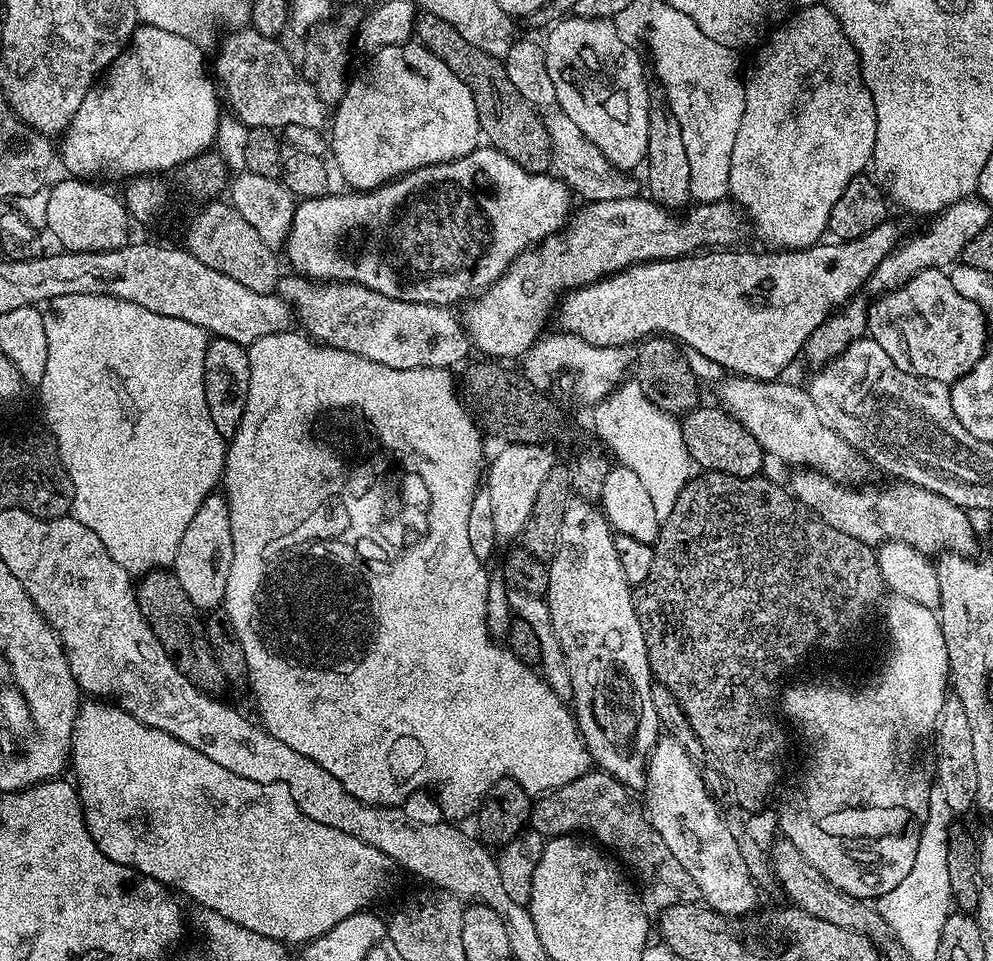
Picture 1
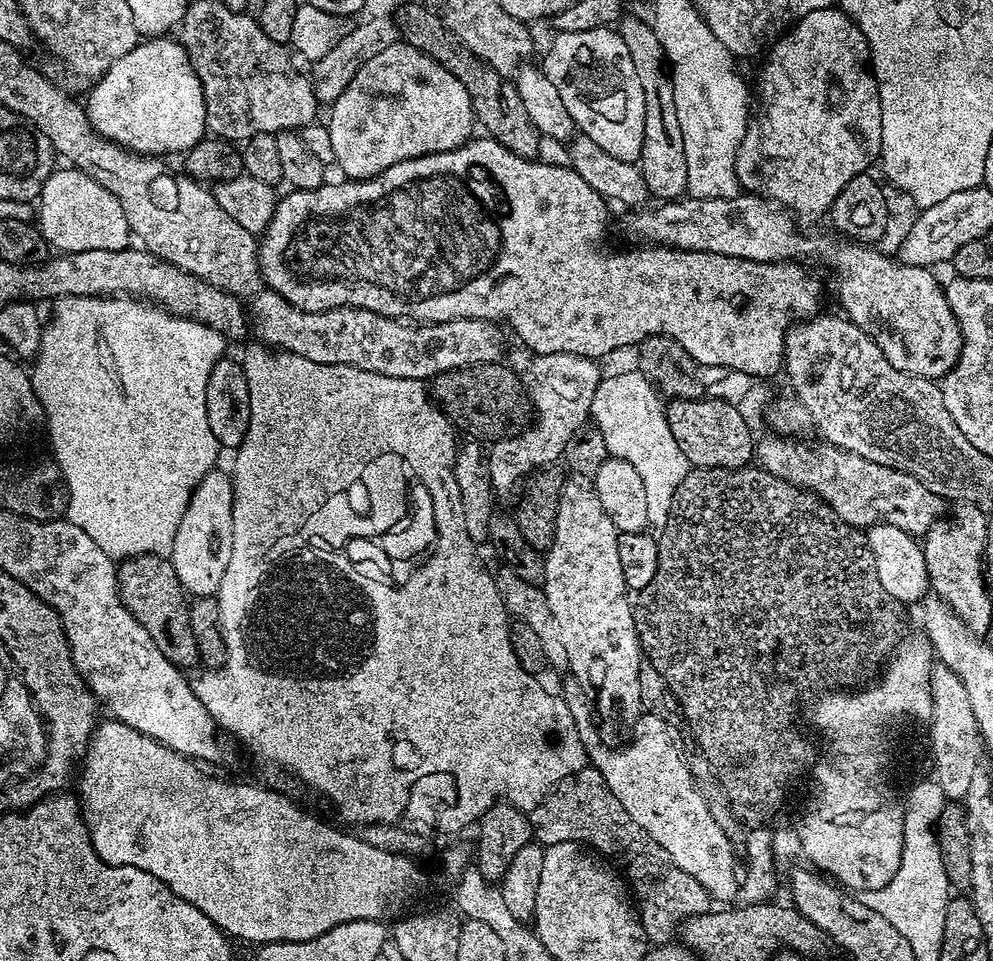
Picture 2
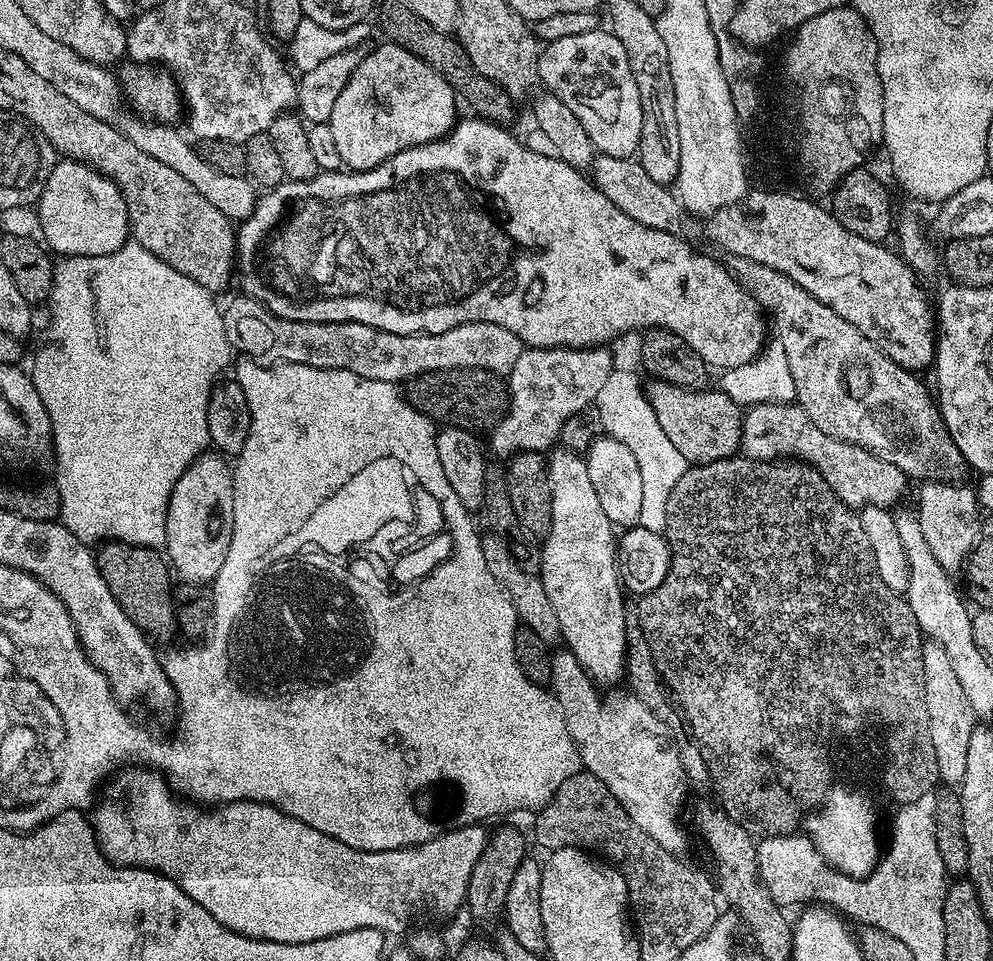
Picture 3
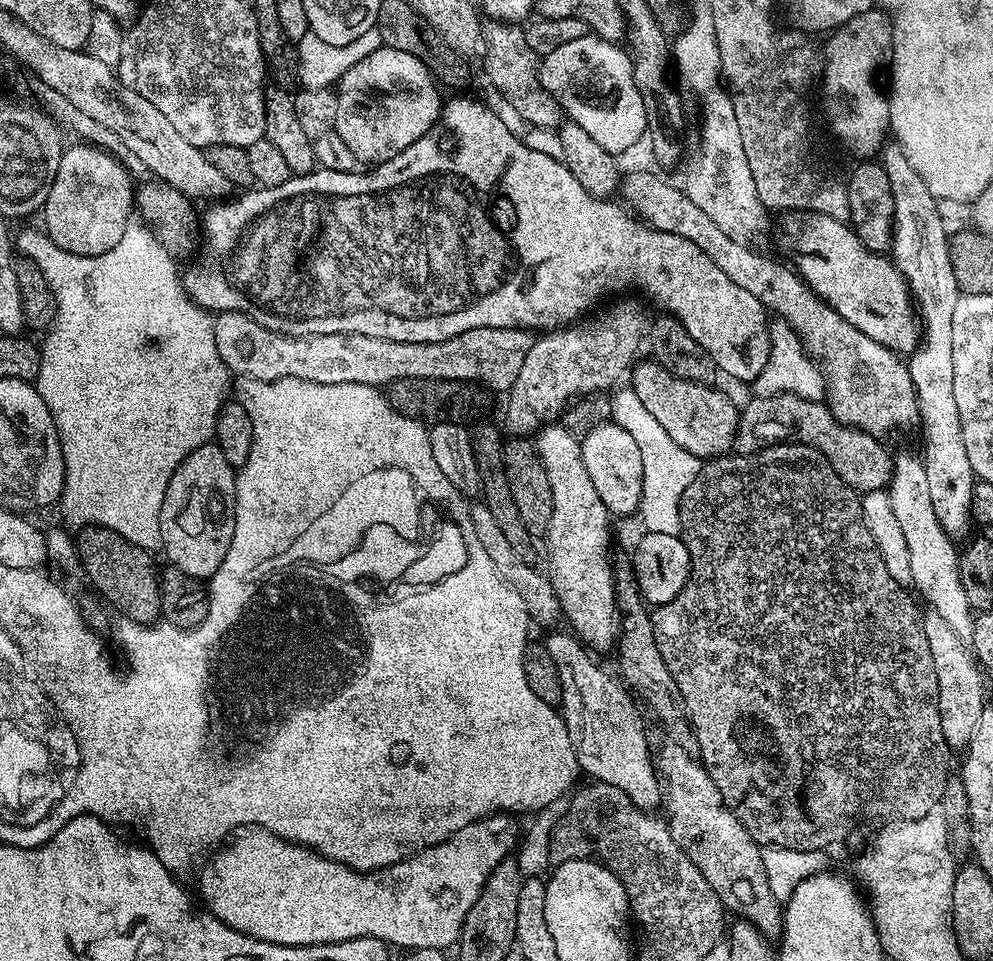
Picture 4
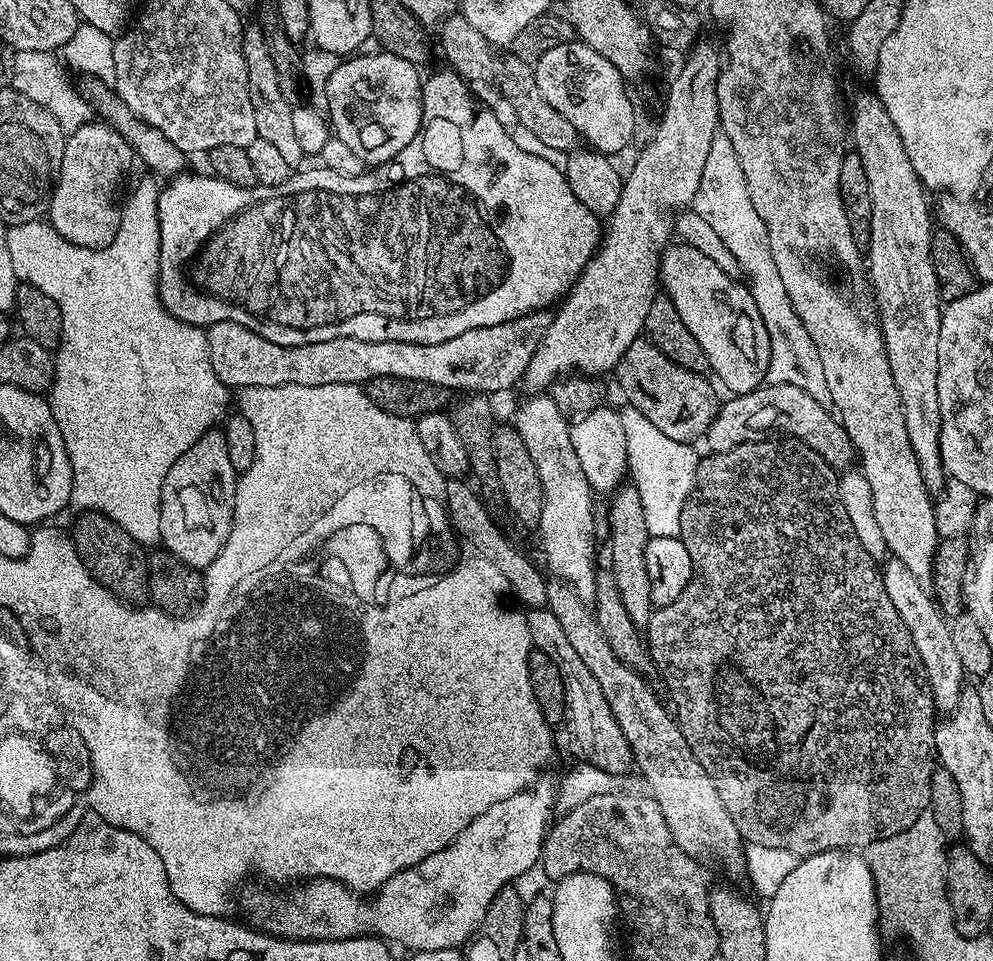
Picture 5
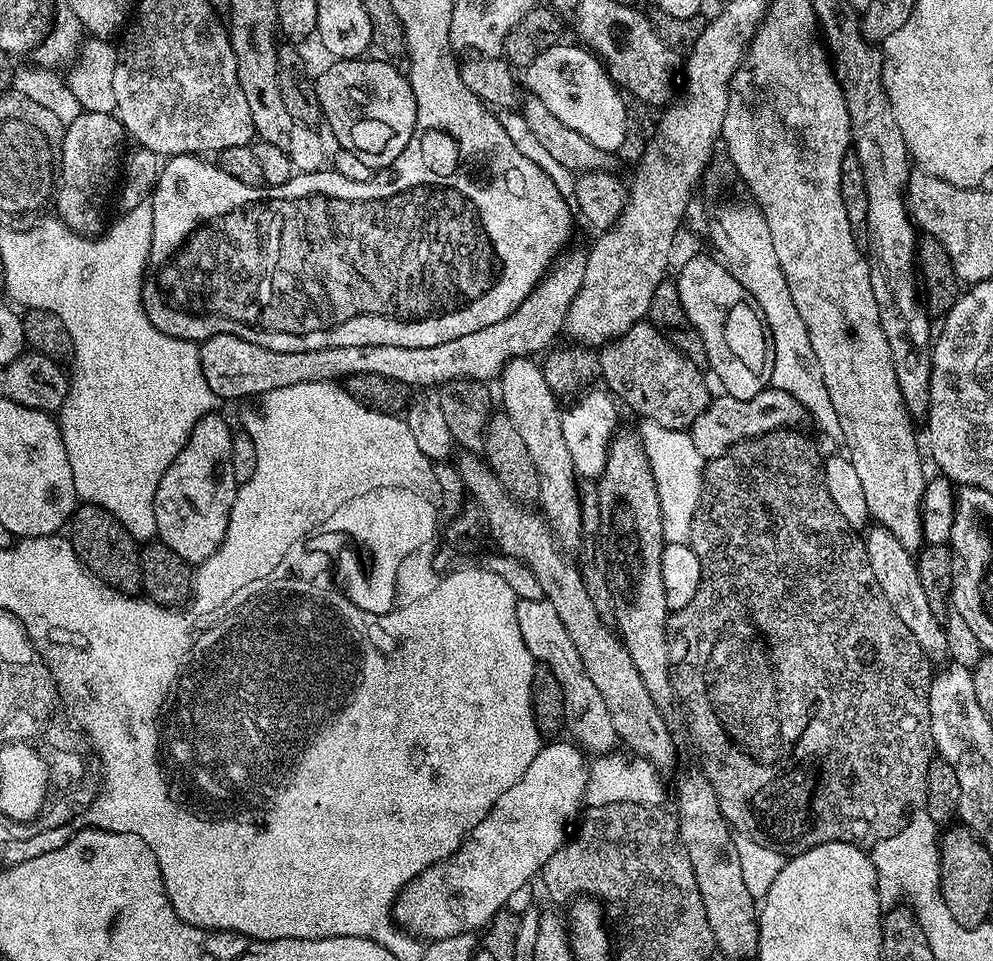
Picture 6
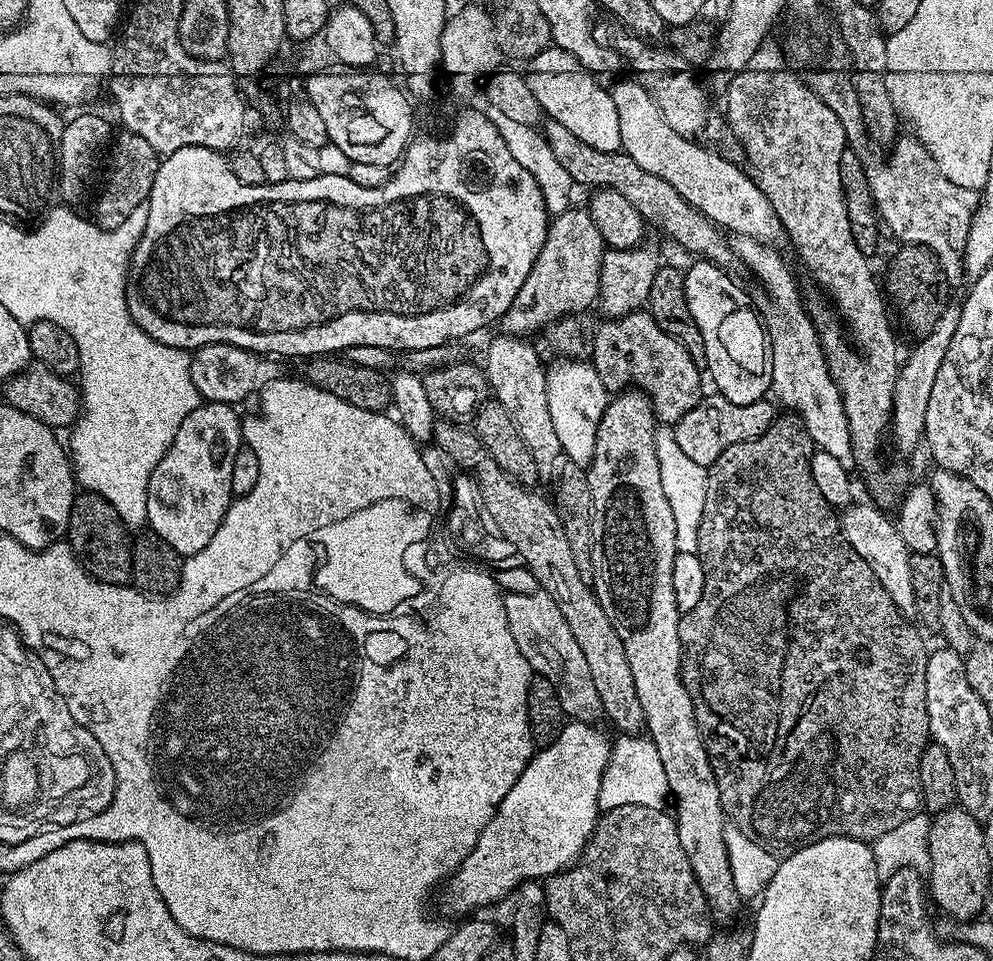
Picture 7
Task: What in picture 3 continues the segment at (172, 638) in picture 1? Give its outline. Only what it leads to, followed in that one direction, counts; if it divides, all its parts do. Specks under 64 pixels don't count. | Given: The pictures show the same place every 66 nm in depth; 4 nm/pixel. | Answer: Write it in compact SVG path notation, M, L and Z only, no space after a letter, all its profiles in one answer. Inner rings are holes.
M123 542L101 543L96 552L96 561L102 570L102 578L106 578L106 586L110 586L110 594L114 594L126 618L130 618L130 622L137 624L140 631L149 637L170 639L172 631L177 631L178 628L176 622L178 608L174 603L173 577L170 575L169 561L157 549Z

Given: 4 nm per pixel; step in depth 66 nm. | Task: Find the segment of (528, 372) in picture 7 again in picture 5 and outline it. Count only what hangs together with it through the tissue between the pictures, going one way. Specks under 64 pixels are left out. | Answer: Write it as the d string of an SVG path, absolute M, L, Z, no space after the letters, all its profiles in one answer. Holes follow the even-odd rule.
M532 394L528 401L516 412L514 427L518 434L522 434L522 443L526 445L526 451L538 466L538 482L542 482L544 501L542 502L542 518L538 535L540 544L544 547L544 560L548 563L547 571L555 579L564 581L573 592L585 602L596 600L596 535L598 529L594 524L594 510L592 509L594 493L590 482L586 482L586 474L582 474L582 465L578 463L578 454L574 454L574 442L572 441L572 429L570 420L558 410L548 394Z

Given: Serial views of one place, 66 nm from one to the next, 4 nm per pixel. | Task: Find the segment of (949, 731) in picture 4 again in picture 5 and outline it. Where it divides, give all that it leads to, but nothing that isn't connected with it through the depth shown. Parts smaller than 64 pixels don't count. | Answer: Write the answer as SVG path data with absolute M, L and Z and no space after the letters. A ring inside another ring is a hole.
M895 558L889 559L883 565L884 585L890 594L890 602L894 602L894 610L898 610L898 618L912 631L914 646L922 658L922 666L928 675L928 685L932 688L932 701L936 703L941 713L951 713L960 700L966 687L966 673L958 658L958 649L954 646L952 625L933 593L902 562Z

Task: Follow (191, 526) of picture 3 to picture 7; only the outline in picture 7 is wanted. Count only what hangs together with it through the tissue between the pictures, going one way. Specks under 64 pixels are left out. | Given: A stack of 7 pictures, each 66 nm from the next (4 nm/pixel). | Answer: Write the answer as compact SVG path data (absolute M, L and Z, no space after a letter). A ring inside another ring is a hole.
M201 403L178 426L174 442L150 474L147 527L170 542L181 558L206 550L214 538L214 530L218 530L220 517L228 515L233 502L234 458L242 440L242 416L236 411L230 404Z

